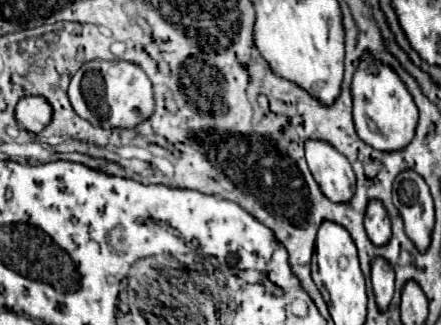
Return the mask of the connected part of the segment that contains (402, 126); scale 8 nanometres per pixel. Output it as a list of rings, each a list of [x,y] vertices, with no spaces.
[[[363,54],[361,64],[353,76],[351,94],[355,130],[365,144],[381,152],[393,152],[403,150],[413,140],[417,128],[417,106],[401,78],[391,68],[373,60],[373,56]]]

